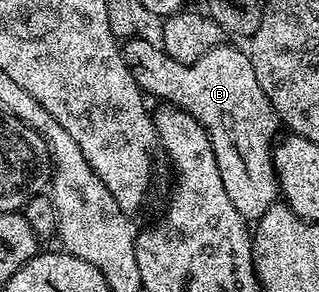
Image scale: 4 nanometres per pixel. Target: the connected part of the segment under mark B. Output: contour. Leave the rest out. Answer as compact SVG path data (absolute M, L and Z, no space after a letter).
M131 37L123 42L122 52L124 55L124 62L126 62L128 64L128 68L131 69L132 75L138 83L141 93L147 95L149 98L160 97L156 99L170 105L176 105L180 109L184 109L190 115L194 115L194 119L198 119L198 123L206 131L206 135L210 139L210 147L214 151L214 159L218 163L218 175L222 175L222 187L226 187L226 195L230 195L230 203L234 203L234 207L238 207L238 215L242 215L245 221L249 223L259 221L260 216L274 204L278 197L276 172L272 166L272 150L274 148L274 142L278 137L276 128L281 128L282 122L280 118L277 117L274 107L266 95L266 91L262 91L262 83L258 83L258 75L254 75L254 67L252 66L251 56L249 56L245 50L243 53L242 50L235 49L232 45L221 43L219 45L215 45L210 51L206 51L206 55L202 55L198 59L194 59L194 63L187 65L186 63L178 63L174 59L170 59L170 55L166 55L161 46L148 43L144 41L144 39L136 37Z

